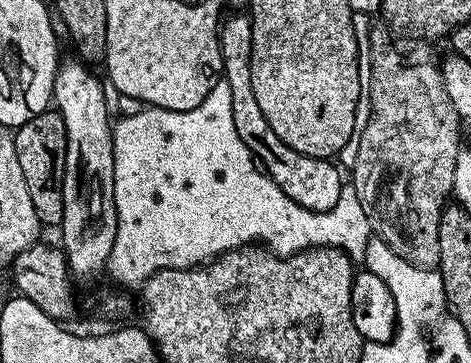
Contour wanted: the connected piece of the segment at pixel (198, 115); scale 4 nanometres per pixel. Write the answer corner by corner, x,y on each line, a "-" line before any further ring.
223,78
216,82
216,86
204,98
200,106
192,110
177,112
167,108
151,108
146,106
142,113
131,117
121,117
113,125
114,133
114,197
118,211
118,225
116,226
116,242
110,251
110,261
107,262
105,271
118,284
134,284
140,286
149,276
160,270
169,268
192,268
205,265
207,262
217,260
223,252
233,252
235,248
244,248
260,242
261,247
271,251
275,256
295,256
298,252
305,252
311,248
341,248
351,261
362,262
366,259
366,247
372,239
372,229
368,214
364,214
364,206
360,206
360,198
356,198
353,183
343,183
340,190
340,202
332,206
327,212
313,212
288,198
276,182
267,176
265,171
256,163
253,154
240,142
240,134
236,134
236,122
232,122
232,90
228,90
228,82

